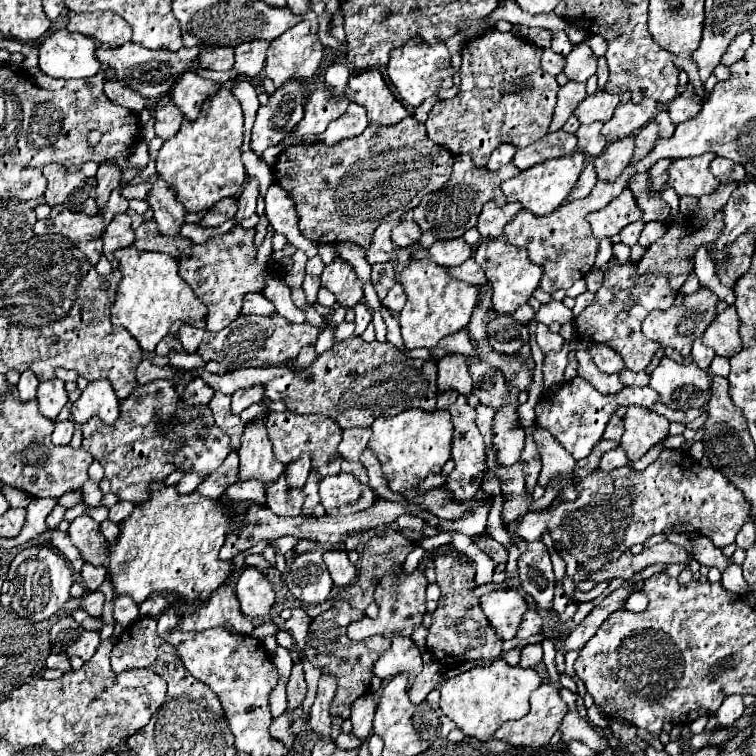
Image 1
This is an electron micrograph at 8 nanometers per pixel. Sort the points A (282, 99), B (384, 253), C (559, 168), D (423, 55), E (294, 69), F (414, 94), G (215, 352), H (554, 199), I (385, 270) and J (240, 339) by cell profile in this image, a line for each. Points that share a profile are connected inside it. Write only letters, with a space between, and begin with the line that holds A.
A
B
C H
D F
E
G J
I

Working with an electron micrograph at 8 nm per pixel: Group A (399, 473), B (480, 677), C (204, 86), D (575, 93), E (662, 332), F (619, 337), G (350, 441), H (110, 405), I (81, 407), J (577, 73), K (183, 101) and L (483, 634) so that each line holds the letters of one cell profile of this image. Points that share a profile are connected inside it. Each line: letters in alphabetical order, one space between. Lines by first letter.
A
B
C K
D
E
F
G
H I
J
L

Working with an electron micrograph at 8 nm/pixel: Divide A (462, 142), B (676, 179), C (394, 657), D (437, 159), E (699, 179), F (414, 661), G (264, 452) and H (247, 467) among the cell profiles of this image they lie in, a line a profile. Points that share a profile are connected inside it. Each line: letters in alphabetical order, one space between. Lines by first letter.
A
B E
C F
D
G H

